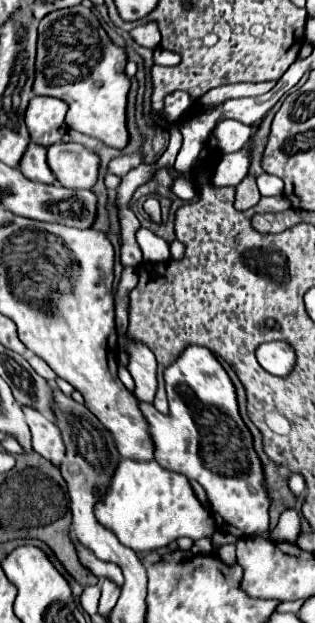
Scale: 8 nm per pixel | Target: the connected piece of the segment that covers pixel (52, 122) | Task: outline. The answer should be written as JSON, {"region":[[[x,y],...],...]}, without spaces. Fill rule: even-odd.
{"region":[[[35,96],[25,112],[25,124],[29,128],[31,142],[45,148],[59,142],[67,132],[65,112],[67,104],[63,100]]]}

